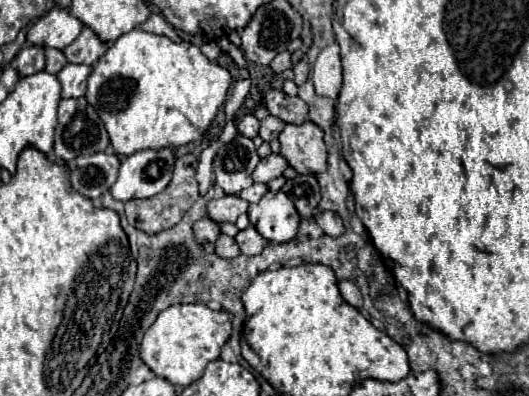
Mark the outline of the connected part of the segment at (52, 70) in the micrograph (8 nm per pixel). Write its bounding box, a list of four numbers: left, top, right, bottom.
[44,49,66,75]

